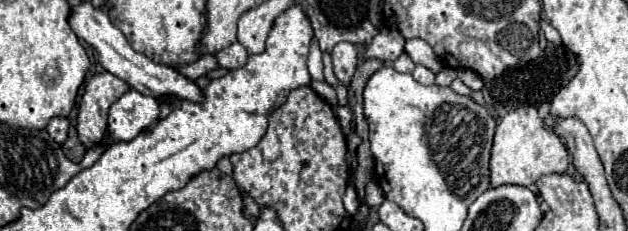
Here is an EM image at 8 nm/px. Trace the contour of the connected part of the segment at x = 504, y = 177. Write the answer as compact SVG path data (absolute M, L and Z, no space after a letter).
M521 107L507 113L497 129L491 149L491 187L501 185L533 185L539 177L549 173L565 173L569 167L569 153L561 143L557 133L549 133L543 127L543 121L537 115L535 107Z

